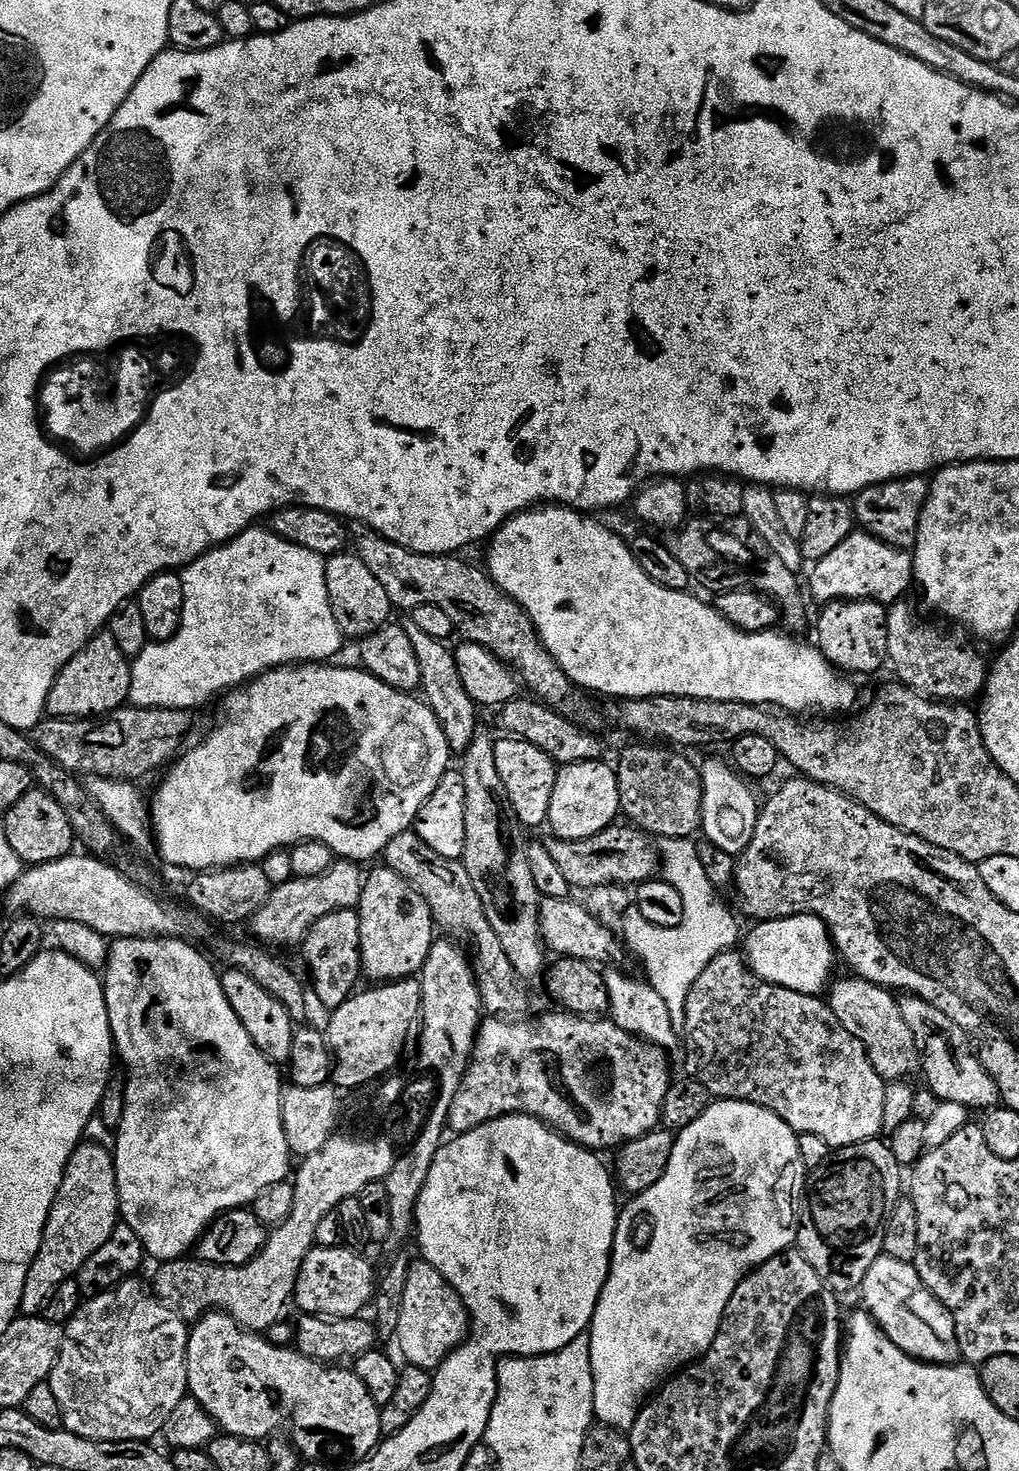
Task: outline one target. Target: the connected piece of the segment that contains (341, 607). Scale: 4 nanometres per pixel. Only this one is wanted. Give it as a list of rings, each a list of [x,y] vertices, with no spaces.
[[[337,554],[327,557],[324,573],[326,574],[328,601],[332,607],[336,624],[340,627],[341,636],[363,638],[389,623],[388,591],[382,586],[382,582],[378,582],[378,578],[374,578],[374,574],[364,565],[364,561],[359,555],[344,555]]]

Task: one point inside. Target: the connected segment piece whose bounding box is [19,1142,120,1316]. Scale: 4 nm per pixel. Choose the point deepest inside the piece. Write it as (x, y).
(83, 1217)

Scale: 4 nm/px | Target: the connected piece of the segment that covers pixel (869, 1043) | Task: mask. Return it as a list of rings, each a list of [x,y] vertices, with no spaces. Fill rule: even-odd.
[[[857,976],[849,977],[840,981],[837,979],[829,987],[831,1015],[849,1039],[861,1046],[879,1079],[899,1081],[906,1076],[906,1064],[916,1050],[915,1036],[902,1018],[900,1004],[892,998],[891,991]]]

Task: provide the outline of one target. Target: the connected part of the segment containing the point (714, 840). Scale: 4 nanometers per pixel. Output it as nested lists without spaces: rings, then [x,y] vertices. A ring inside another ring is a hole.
[[[708,759],[702,766],[701,831],[707,843],[714,845],[733,858],[744,852],[749,845],[758,815],[752,802],[754,796],[749,783],[724,759]]]

